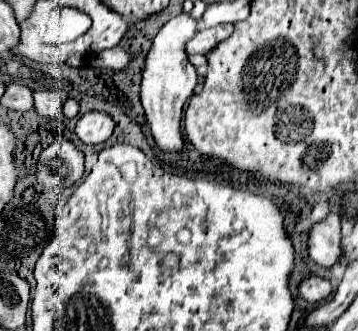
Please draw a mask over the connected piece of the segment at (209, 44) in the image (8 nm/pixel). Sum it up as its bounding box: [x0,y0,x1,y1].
[185,25,233,55]

